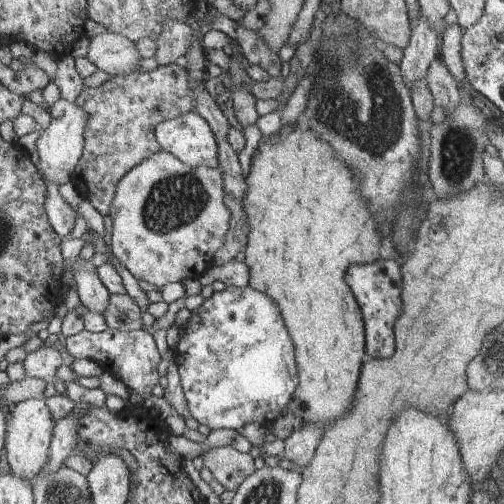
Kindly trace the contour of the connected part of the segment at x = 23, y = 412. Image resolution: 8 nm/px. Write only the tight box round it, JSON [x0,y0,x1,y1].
[6,398,55,482]

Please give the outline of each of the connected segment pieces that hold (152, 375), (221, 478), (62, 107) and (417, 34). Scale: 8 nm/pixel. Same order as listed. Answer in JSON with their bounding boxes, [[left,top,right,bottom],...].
[[66,327,160,396],[200,445,255,492],[36,98,89,186],[399,11,440,93]]

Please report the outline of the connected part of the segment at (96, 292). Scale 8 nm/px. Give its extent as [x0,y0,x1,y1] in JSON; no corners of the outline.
[72,253,110,316]

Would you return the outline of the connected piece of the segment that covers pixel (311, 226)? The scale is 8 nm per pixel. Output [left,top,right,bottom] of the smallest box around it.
[242,123,383,439]

